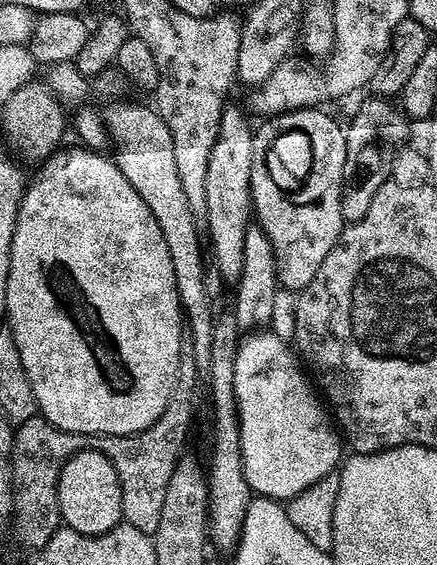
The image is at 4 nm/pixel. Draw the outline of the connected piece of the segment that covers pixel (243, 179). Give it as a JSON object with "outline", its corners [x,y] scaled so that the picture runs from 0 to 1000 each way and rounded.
{"outline":[[[517,189],[503,211],[499,244],[476,283],[476,310],[469,315],[474,381],[467,398],[481,404],[476,441],[490,446],[487,474],[526,508],[535,508],[549,494],[558,471],[561,412],[577,400],[572,319],[579,251],[581,228],[570,211],[549,195]]]}

